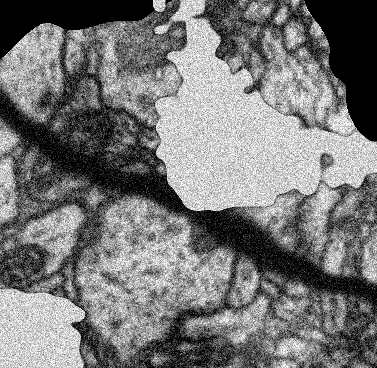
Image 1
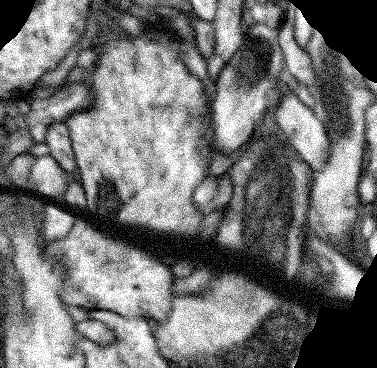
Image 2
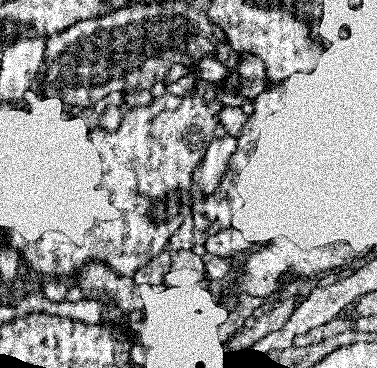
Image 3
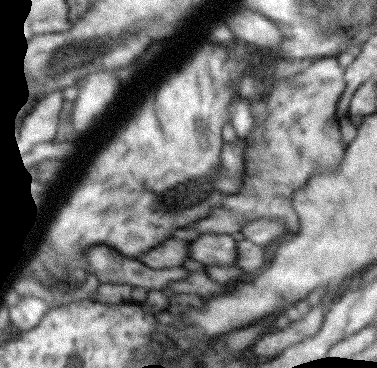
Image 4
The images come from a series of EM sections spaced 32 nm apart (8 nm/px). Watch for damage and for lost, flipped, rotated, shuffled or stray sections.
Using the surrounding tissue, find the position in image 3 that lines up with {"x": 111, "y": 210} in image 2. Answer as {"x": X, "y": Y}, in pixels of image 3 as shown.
{"x": 161, "y": 203}

